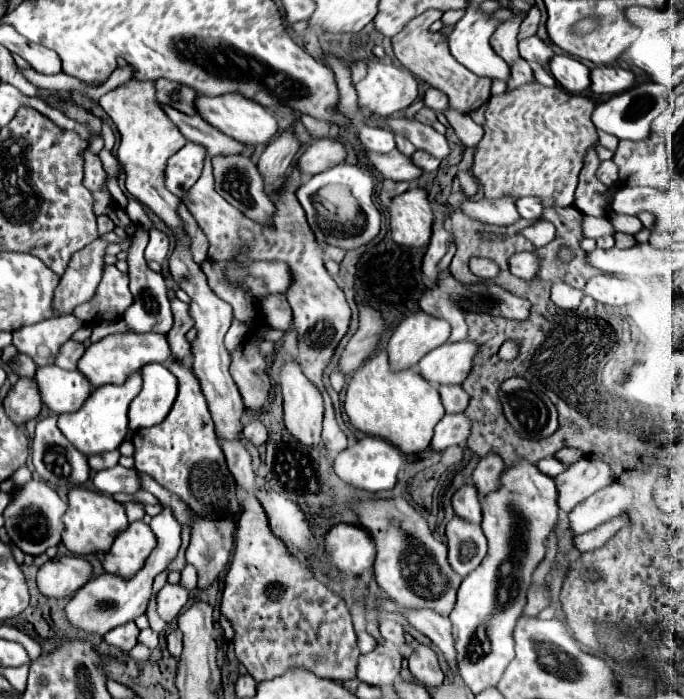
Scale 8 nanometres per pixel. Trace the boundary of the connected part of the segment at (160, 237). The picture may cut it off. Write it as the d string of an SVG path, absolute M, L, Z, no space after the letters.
M151 230L151 238L145 250L145 260L155 260L155 262L165 262L171 252L171 236L161 232L161 230Z

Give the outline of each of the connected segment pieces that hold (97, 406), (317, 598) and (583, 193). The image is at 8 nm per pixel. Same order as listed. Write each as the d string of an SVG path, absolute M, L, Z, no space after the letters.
M137 372L123 386L99 386L99 388L95 388L91 392L91 396L87 398L87 402L83 404L83 408L79 408L73 414L61 414L59 416L59 430L85 456L115 450L125 440L127 408L129 408L131 400L141 392L141 386L143 386L141 374Z
M217 438L237 486L247 494L241 498L243 514L239 518L235 554L225 578L221 614L233 624L233 646L241 664L257 680L273 680L291 668L305 668L319 678L345 682L355 678L357 636L345 602L335 596L321 580L297 564L287 548L271 534L267 516L253 496L255 476L251 456L241 440Z
M591 146L585 154L585 164L579 174L579 186L577 186L577 210L583 214L593 214L593 216L609 216L607 208L607 186L597 178L597 168L601 160L597 158L595 148Z

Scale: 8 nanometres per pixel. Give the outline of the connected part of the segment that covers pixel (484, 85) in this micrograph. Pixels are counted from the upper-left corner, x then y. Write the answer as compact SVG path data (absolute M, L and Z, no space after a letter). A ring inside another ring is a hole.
M427 10L421 16L417 16L417 20L411 20L405 30L401 30L397 36L391 38L393 52L395 52L397 60L407 70L417 74L425 82L429 82L433 88L445 92L449 96L449 106L451 108L455 108L459 112L477 110L491 96L491 78L483 78L483 76L477 76L471 70L467 70L463 64L459 64L451 56L451 52L447 48L447 38L443 34L439 34L439 32L437 34L429 32L429 26L435 20L439 20L441 14L443 12L439 12L439 10Z

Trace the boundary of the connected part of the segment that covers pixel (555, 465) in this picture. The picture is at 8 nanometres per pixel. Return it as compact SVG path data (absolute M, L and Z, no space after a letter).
M555 456L545 458L545 460L539 460L539 462L537 462L537 468L539 468L543 474L551 476L551 478L555 478L557 474L561 474L561 472L565 472L565 470L567 470L567 466L565 466L565 464L561 464L561 462L557 462L557 458L555 458Z

